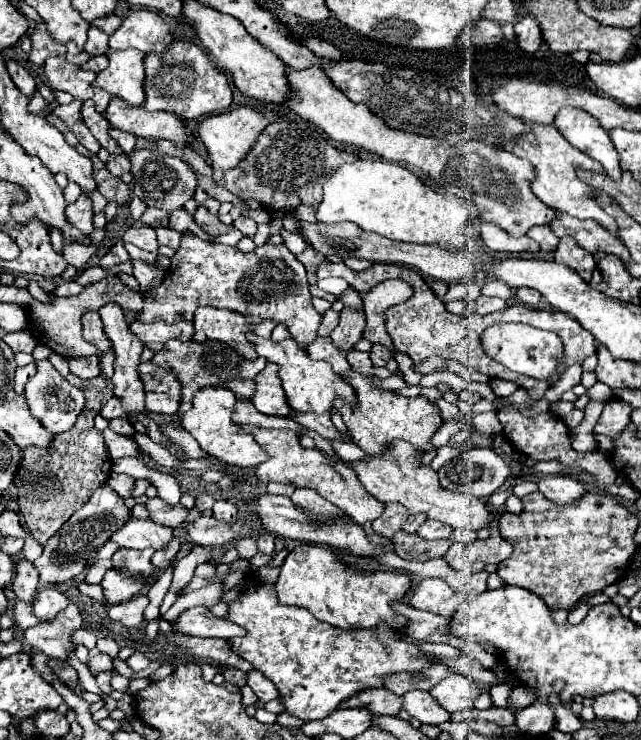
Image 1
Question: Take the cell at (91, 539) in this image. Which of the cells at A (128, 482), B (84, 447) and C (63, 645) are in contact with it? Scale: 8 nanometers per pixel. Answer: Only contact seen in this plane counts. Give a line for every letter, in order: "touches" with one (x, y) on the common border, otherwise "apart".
A: touches (114, 491)
B: touches (72, 514)
C: apart

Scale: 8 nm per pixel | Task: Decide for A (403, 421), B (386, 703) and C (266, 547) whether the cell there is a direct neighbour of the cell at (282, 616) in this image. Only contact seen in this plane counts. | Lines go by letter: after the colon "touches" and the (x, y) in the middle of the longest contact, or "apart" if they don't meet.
A: apart
B: touches (361, 692)
C: apart

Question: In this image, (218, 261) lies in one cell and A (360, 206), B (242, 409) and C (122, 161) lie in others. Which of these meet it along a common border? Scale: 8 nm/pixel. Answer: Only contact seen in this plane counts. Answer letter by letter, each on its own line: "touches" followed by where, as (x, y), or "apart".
A: apart
B: apart
C: apart

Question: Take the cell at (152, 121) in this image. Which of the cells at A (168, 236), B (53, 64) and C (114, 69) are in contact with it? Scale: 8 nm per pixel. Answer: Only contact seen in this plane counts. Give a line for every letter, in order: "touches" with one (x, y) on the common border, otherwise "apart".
A: apart
B: touches (108, 104)
C: touches (126, 101)

